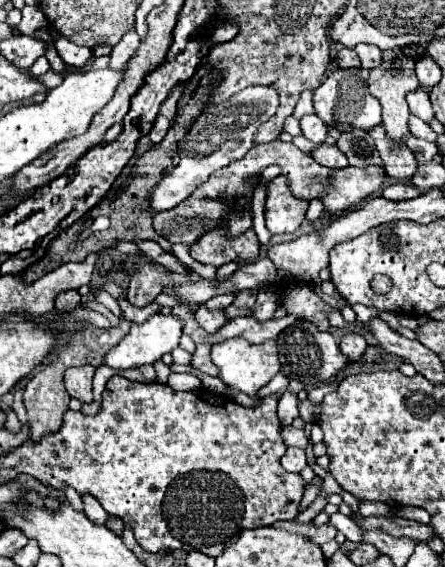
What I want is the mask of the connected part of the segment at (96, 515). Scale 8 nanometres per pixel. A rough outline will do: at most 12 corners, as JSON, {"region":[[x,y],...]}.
{"region":[[86,494],[84,514],[94,524],[104,524],[108,514],[94,496]]}

